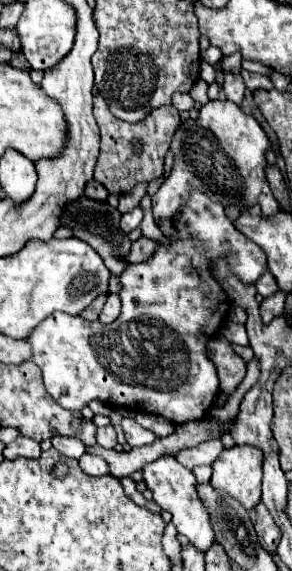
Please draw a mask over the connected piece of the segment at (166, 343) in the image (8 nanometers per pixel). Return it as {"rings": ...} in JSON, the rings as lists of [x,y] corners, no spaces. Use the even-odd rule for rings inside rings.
{"rings":[[[192,191],[192,197],[172,223],[178,229],[180,239],[170,241],[170,245],[160,245],[148,261],[130,265],[122,273],[122,313],[114,323],[92,323],[84,321],[82,317],[56,311],[46,317],[26,339],[32,345],[32,363],[42,369],[46,391],[64,409],[76,411],[98,399],[110,407],[148,411],[172,421],[174,425],[182,425],[188,421],[202,421],[216,401],[218,375],[202,345],[206,345],[208,337],[212,337],[218,327],[222,327],[230,305],[226,293],[214,281],[210,265],[226,257],[232,273],[236,273],[244,283],[256,283],[256,279],[266,271],[266,255],[254,241],[236,229],[220,203],[210,201],[200,191]]]}

